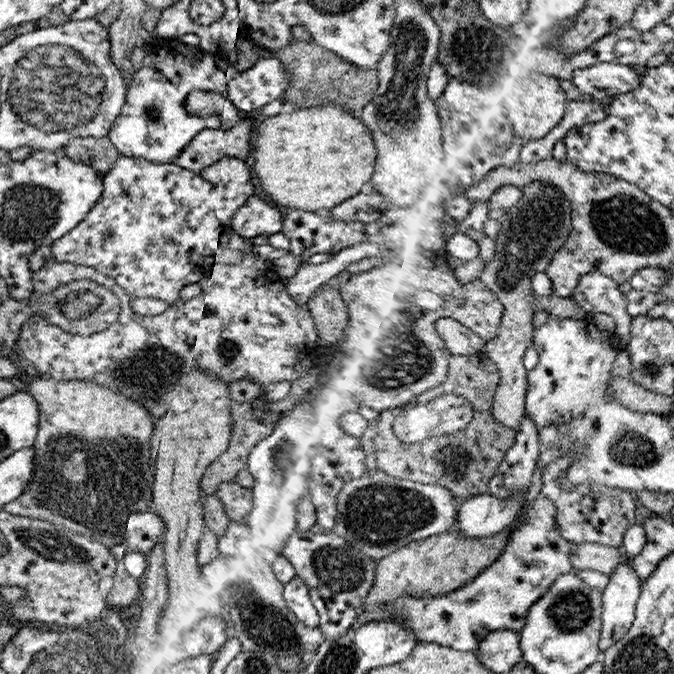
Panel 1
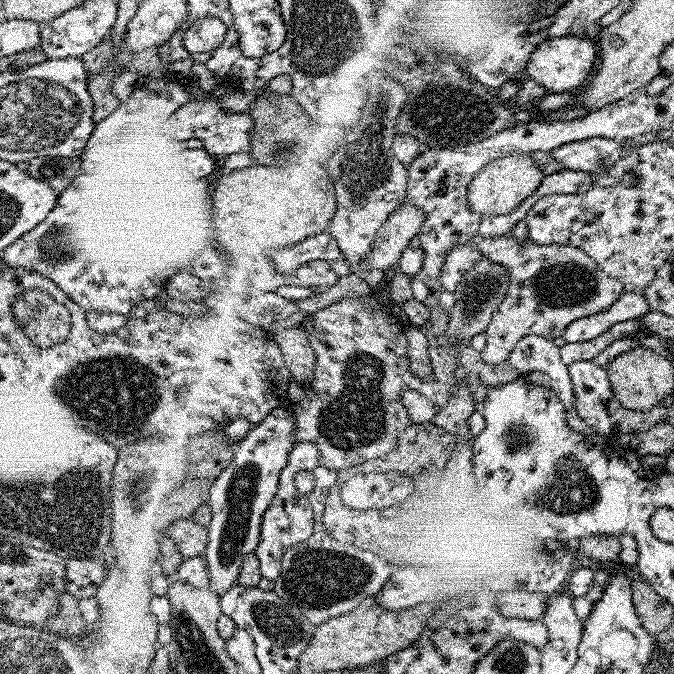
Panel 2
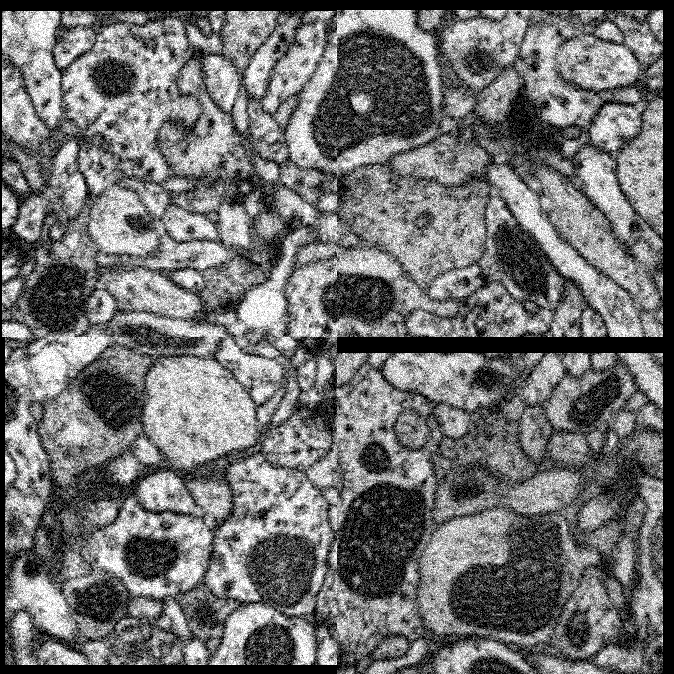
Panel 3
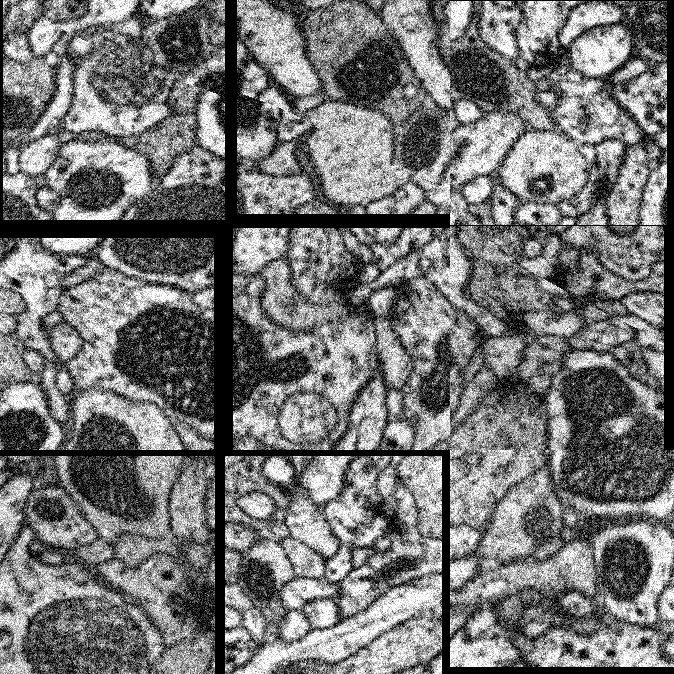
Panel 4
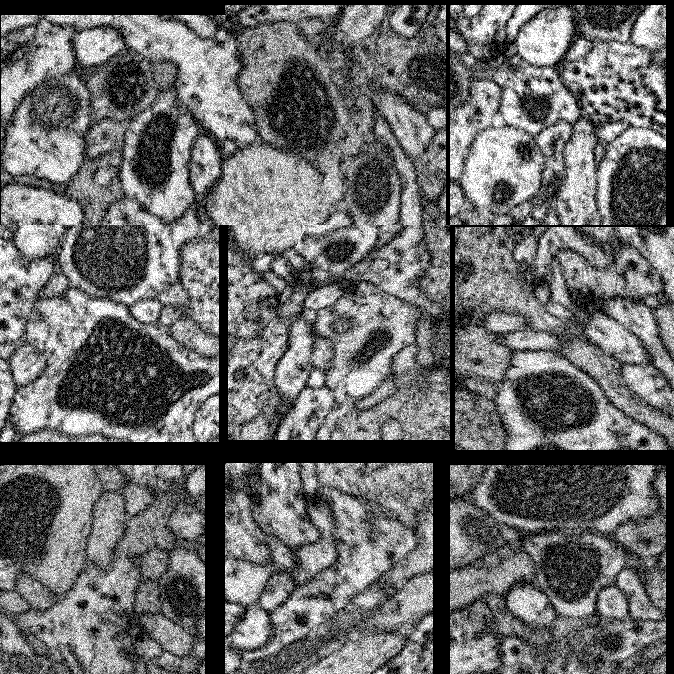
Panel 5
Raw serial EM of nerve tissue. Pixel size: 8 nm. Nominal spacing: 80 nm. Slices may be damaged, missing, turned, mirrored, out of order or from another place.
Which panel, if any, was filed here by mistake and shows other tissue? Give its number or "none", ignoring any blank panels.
none

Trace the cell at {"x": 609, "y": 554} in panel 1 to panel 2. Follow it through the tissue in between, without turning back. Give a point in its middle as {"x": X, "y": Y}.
{"x": 516, "y": 604}

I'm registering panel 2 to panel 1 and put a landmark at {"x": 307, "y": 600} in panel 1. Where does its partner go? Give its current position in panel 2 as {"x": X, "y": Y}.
{"x": 252, "y": 654}

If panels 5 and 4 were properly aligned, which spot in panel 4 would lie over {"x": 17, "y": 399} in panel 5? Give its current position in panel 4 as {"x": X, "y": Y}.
{"x": 65, "y": 365}

